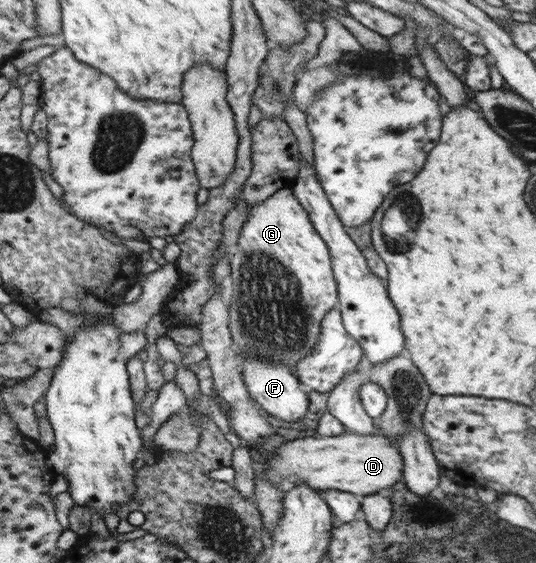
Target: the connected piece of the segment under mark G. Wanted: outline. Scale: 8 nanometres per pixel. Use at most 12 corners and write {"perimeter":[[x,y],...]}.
{"perimeter":[[292,188],[230,256],[229,331],[296,366],[338,305],[325,240]]}

